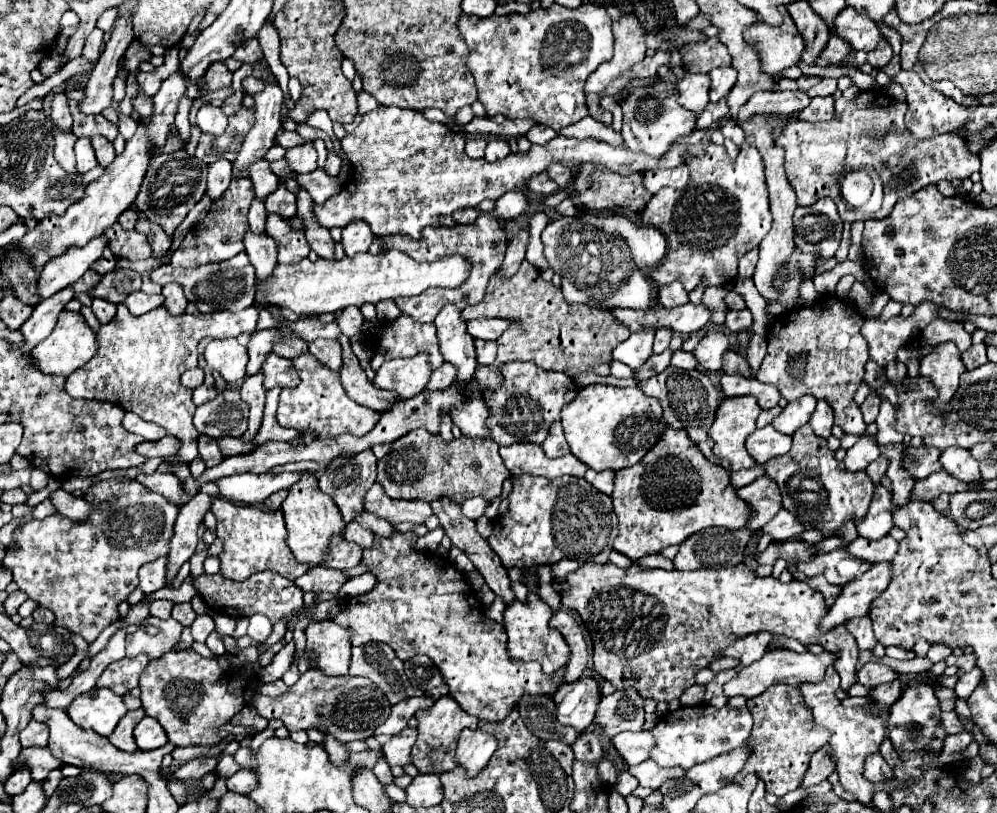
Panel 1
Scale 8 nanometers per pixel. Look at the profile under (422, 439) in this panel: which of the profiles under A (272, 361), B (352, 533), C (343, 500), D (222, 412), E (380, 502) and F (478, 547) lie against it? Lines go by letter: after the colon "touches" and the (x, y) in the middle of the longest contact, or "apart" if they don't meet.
A: apart
B: apart
C: touches (376, 470)
D: apart
E: touches (400, 498)
F: touches (447, 499)

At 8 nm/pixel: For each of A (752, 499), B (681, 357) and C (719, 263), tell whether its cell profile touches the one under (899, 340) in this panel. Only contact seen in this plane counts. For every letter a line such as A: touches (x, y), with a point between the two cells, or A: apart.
A: apart
B: apart
C: apart

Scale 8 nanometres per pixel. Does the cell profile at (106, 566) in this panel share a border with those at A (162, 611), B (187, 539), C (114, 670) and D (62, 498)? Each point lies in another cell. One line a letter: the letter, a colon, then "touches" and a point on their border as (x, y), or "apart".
A: apart
B: touches (172, 532)
C: apart
D: touches (79, 520)

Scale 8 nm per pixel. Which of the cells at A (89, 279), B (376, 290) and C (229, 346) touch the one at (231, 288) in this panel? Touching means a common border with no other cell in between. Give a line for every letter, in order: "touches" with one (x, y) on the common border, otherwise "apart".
A: apart
B: touches (253, 293)
C: apart

